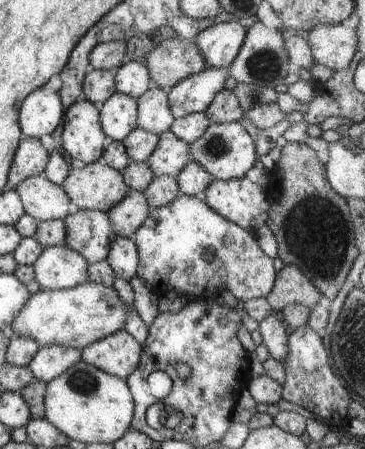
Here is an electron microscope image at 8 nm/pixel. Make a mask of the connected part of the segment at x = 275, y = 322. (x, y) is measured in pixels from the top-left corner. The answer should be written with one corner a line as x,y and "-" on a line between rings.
272,311
261,323
258,330
271,357
285,363
288,354
288,336
278,311

